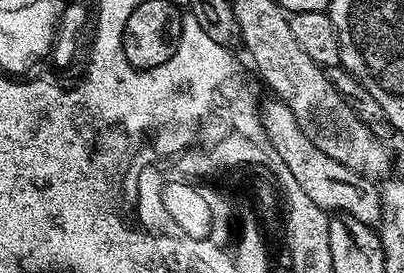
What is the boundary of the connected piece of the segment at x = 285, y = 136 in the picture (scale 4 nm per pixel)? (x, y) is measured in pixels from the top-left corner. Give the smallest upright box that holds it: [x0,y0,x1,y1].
[260,100,382,226]

